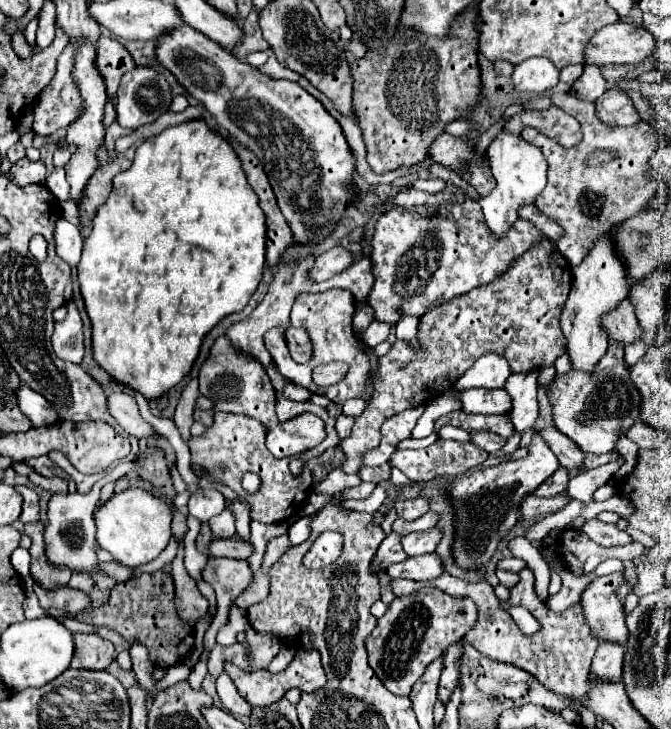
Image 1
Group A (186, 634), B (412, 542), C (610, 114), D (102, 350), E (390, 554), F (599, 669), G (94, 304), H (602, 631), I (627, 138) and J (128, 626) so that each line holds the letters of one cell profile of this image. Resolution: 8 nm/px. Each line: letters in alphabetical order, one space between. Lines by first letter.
A J
B
C
D G
E
F
H
I

